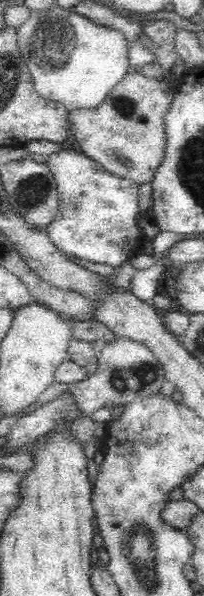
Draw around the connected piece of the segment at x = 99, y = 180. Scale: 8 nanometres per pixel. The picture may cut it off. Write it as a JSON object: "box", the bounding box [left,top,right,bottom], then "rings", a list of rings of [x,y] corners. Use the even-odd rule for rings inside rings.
{"box":[45,151,146,268],"rings":[[[54,151],[45,156],[45,163],[58,186],[58,213],[46,231],[59,252],[116,268],[142,250],[146,238],[137,226],[139,184],[112,175],[83,152]]]}

